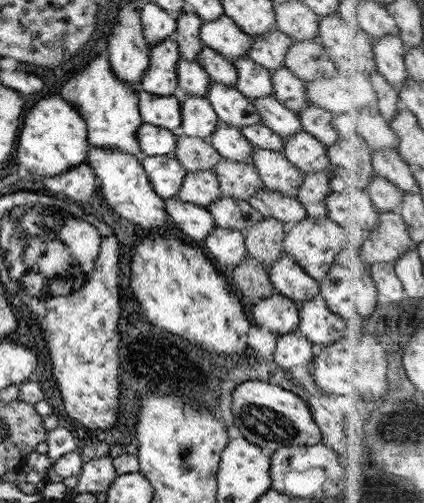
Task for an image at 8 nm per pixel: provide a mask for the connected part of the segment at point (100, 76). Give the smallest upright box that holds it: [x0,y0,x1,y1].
[57,54,143,160]

